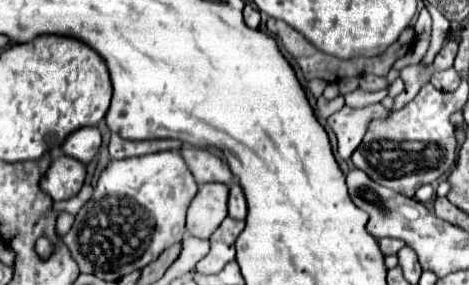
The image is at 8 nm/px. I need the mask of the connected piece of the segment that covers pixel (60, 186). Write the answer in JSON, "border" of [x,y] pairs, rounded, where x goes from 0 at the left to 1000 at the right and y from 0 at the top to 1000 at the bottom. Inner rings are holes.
{"border":[[[126,544],[109,565],[109,586],[100,593],[87,663],[113,698],[113,705],[139,705],[168,677],[181,635],[181,579],[143,551]]]}

